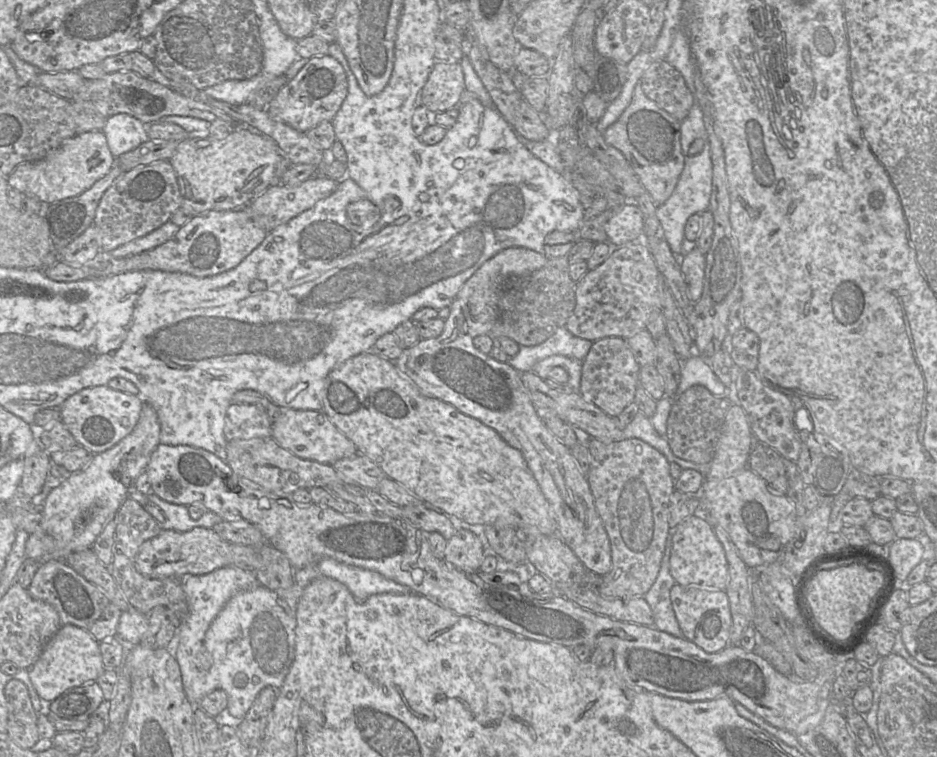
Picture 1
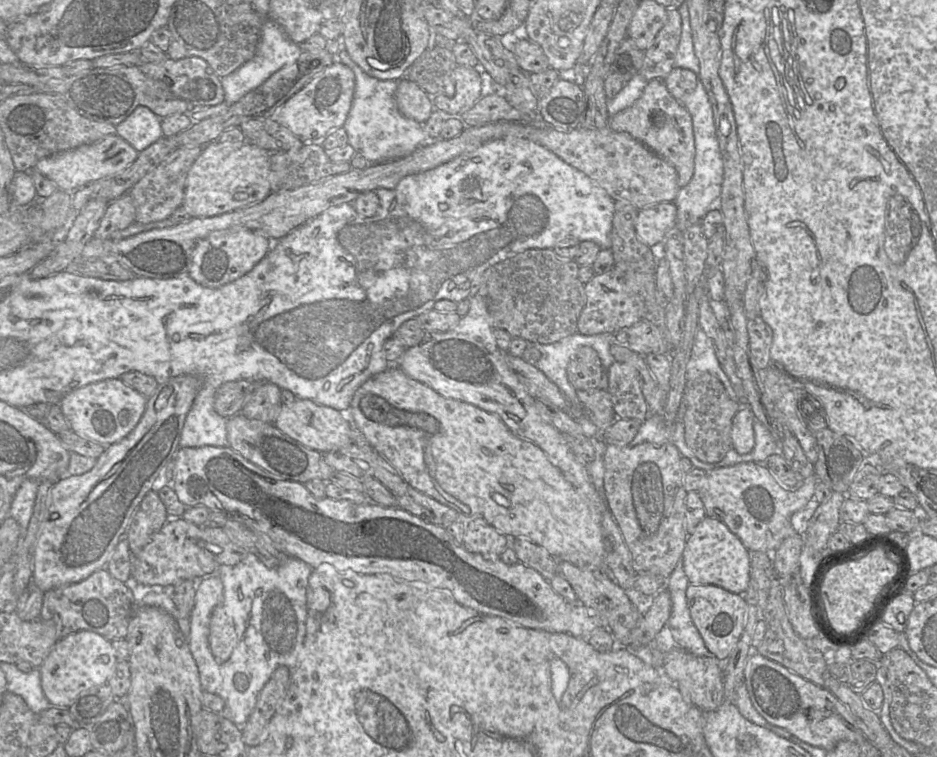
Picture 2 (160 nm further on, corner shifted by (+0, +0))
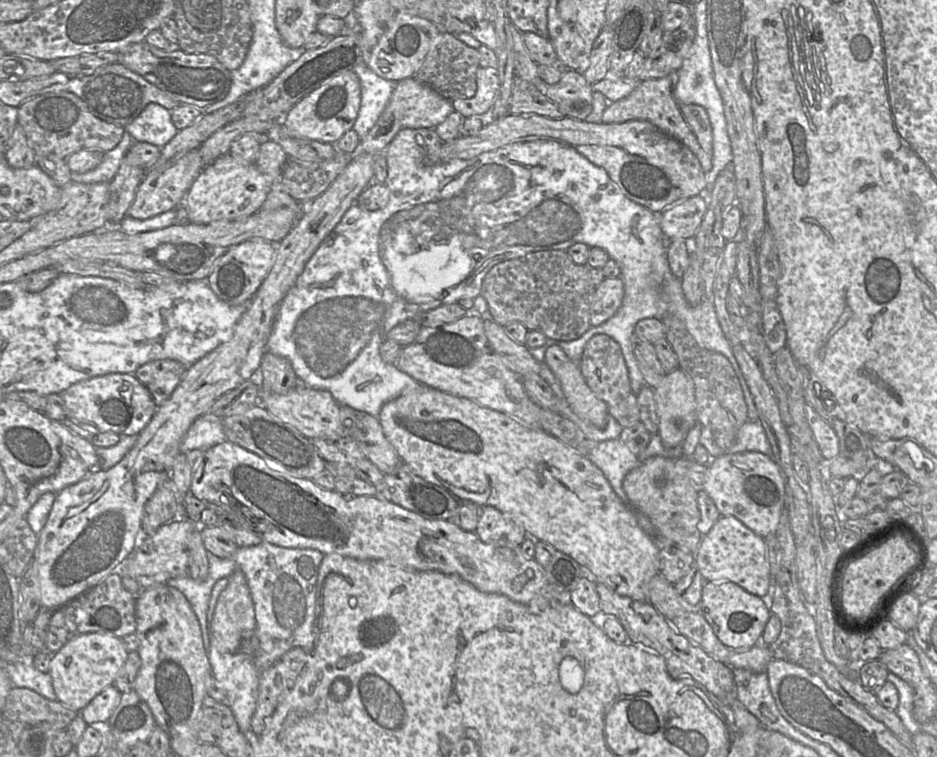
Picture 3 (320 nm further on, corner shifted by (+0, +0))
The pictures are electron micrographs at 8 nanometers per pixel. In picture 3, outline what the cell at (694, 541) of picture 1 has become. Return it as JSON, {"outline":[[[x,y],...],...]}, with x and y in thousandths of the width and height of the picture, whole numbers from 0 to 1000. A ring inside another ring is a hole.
{"outline":[[[769,682],[749,709],[741,744],[755,769],[777,766],[810,789],[822,782],[823,749],[816,712],[783,682]]]}

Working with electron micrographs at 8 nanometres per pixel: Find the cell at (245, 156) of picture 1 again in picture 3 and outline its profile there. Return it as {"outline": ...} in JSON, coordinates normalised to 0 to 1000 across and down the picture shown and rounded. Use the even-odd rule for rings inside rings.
{"outline":[[[240,203],[217,221],[200,252],[194,269],[202,292],[222,296],[231,292],[254,291],[273,281],[282,268],[289,239],[272,217],[255,213]]]}

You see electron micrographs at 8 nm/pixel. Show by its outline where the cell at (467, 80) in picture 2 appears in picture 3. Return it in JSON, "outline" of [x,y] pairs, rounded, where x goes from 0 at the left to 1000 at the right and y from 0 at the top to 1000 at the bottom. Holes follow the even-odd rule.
{"outline":[[[511,89],[508,110],[509,119],[504,129],[482,132],[482,140],[496,156],[511,153],[520,159],[533,118],[530,92]]]}

